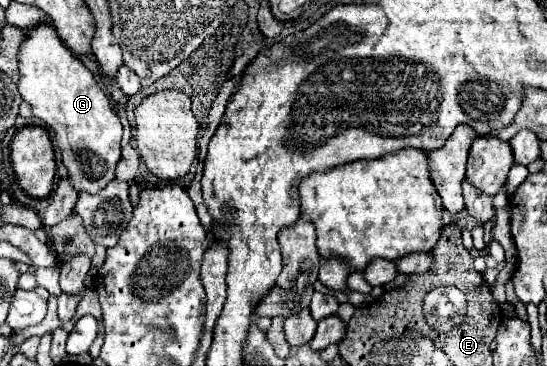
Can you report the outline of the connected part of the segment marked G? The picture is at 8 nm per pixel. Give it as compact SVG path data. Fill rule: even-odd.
M51 25L27 31L27 41L23 41L19 51L19 71L19 93L31 105L33 115L53 129L63 165L69 171L69 183L77 191L97 195L115 179L115 167L121 159L123 129L111 99L95 75L61 43Z

